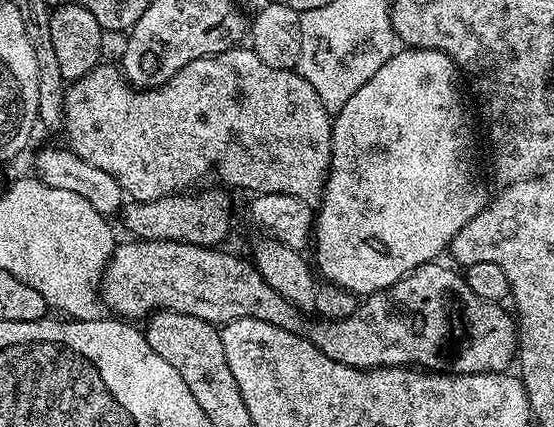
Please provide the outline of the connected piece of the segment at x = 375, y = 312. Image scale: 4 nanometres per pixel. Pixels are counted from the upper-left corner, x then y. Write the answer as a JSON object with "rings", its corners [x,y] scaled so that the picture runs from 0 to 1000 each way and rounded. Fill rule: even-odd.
{"rings":[[[244,560],[236,569],[217,567],[208,581],[208,590],[200,597],[200,609],[193,616],[193,628],[186,635],[186,658],[182,665],[182,698],[186,717],[202,740],[213,742],[222,752],[253,752],[264,749],[280,735],[282,728],[318,728],[319,733],[341,733],[348,742],[363,742],[370,752],[401,761],[419,756],[430,747],[462,747],[464,752],[486,752],[486,761],[500,761],[516,775],[531,775],[545,780],[565,808],[572,808],[579,817],[579,827],[587,827],[587,836],[601,836],[601,845],[616,845],[616,855],[630,855],[643,859],[653,869],[664,869],[675,859],[733,859],[747,855],[756,864],[773,869],[809,869],[823,878],[859,878],[861,874],[890,874],[892,869],[908,874],[917,867],[915,859],[931,848],[933,815],[937,808],[937,787],[933,782],[933,756],[926,745],[924,731],[913,728],[908,710],[892,710],[890,705],[875,705],[868,696],[861,696],[861,686],[854,686],[854,677],[847,677],[847,667],[838,658],[834,642],[827,632],[812,635],[807,625],[798,625],[798,614],[780,611],[760,621],[749,635],[740,635],[731,649],[724,649],[720,658],[709,667],[702,667],[691,681],[675,681],[671,691],[661,693],[650,707],[646,724],[630,742],[621,747],[585,747],[578,745],[576,756],[554,756],[556,740],[542,728],[538,719],[531,719],[522,705],[514,705],[514,696],[507,696],[507,686],[500,686],[500,677],[493,677],[493,667],[486,667],[486,658],[475,653],[475,642],[458,614],[430,607],[424,597],[403,588],[410,583],[390,583],[388,578],[359,578],[352,569],[334,569],[329,560]]]}

